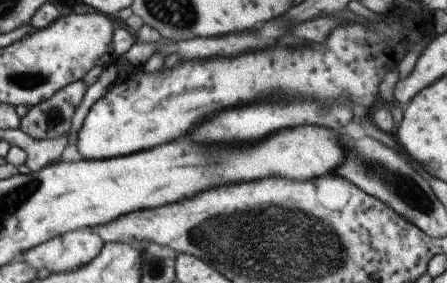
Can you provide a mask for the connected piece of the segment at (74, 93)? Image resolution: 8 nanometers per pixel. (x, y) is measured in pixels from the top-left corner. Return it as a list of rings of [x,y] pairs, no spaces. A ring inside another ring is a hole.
[[[77,80],[51,94],[49,99],[40,101],[33,107],[27,107],[27,113],[19,118],[19,129],[34,139],[58,138],[66,134],[70,128],[72,113],[76,110],[76,106],[80,104],[87,88],[83,81]]]

